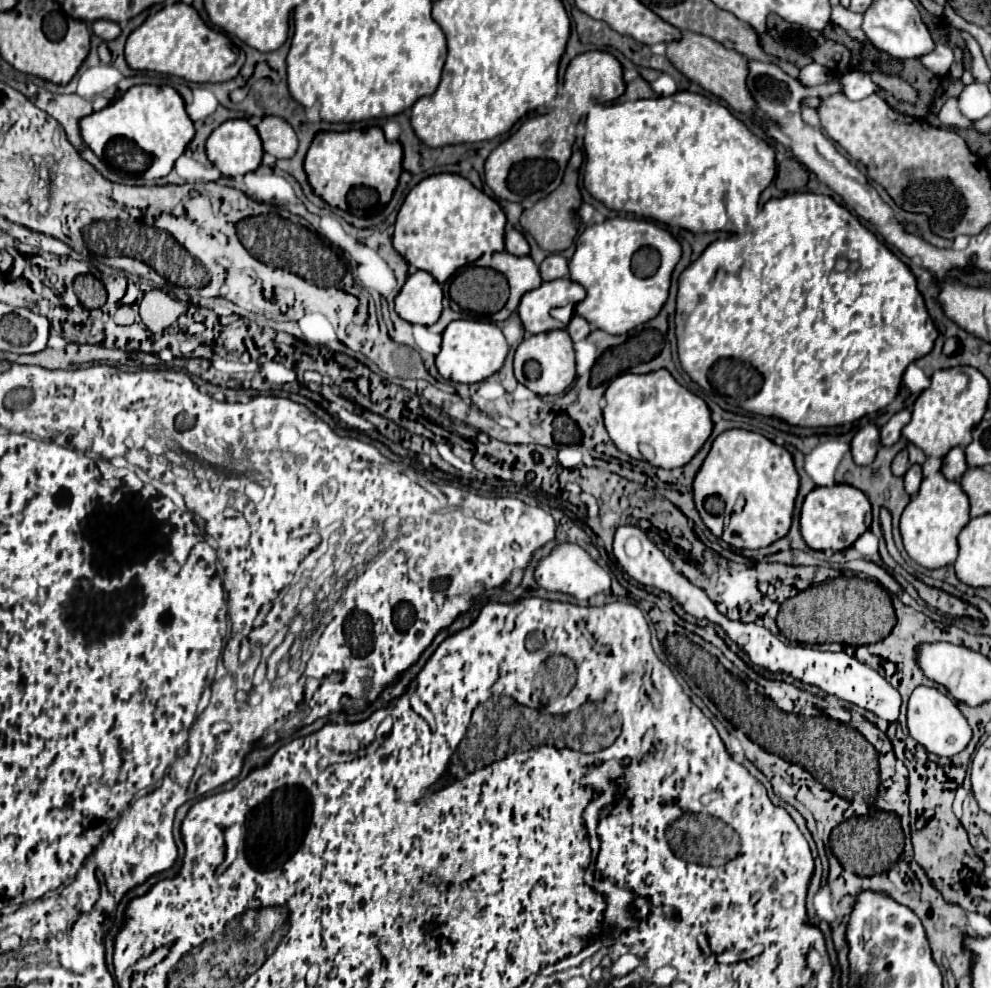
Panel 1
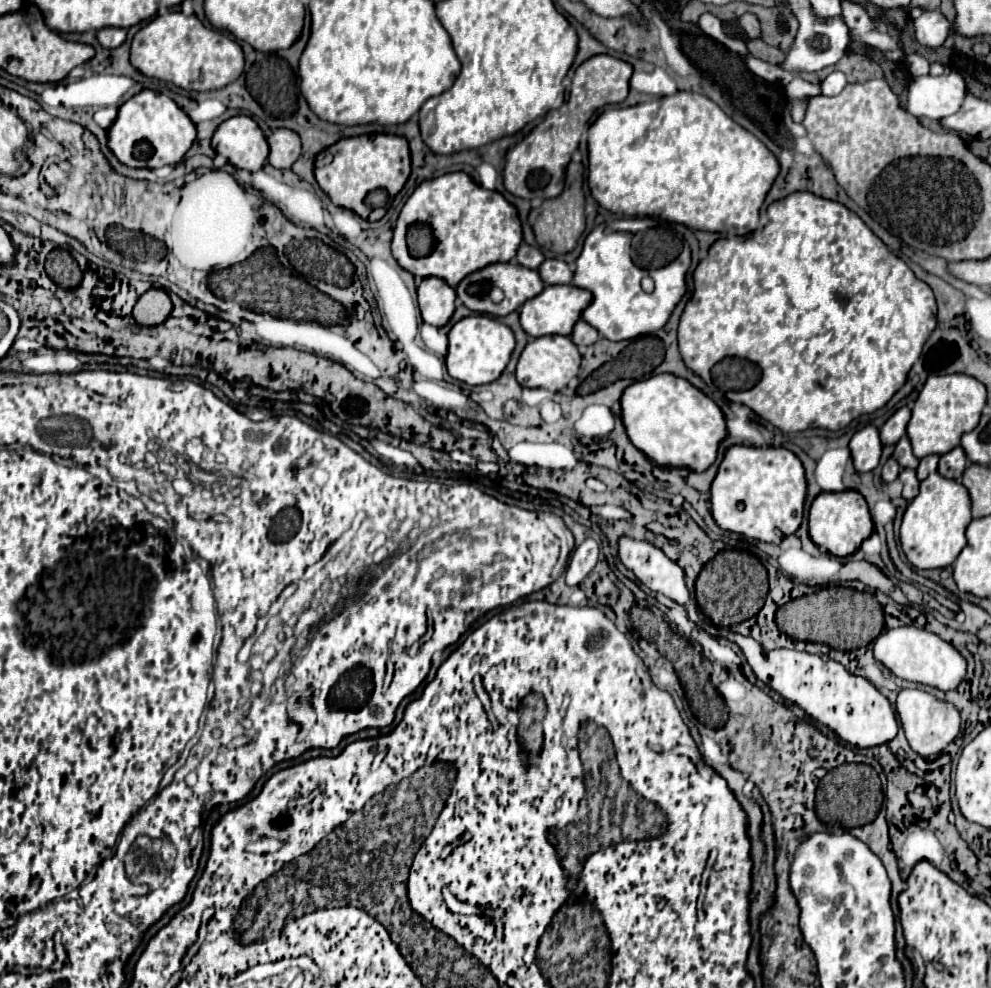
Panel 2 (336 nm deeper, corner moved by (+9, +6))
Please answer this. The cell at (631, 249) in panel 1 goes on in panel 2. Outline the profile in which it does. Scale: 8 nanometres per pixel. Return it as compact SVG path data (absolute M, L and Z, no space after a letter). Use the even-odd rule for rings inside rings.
M618 218L604 222L586 236L576 260L572 284L592 292L592 302L582 318L608 340L628 340L660 330L686 292L688 268L690 246L664 220ZM644 276L654 280L654 292L650 294L640 286Z

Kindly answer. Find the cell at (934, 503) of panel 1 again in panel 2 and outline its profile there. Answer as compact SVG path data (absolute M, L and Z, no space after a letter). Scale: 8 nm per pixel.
M932 472L920 484L920 494L908 504L902 526L900 526L900 546L908 562L918 570L926 568L946 568L966 546L964 530L970 524L970 496L968 490L956 482Z

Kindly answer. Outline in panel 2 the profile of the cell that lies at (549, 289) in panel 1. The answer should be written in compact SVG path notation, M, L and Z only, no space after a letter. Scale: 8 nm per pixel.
M560 284L560 286L546 286L538 296L526 300L520 308L520 324L526 334L532 338L546 336L546 334L564 334L568 336L572 332L572 326L578 322L582 310L590 304L592 294L584 288L576 288L572 284Z

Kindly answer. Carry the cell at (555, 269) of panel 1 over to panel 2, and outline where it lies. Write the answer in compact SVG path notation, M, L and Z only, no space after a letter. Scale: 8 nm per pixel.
M558 258L544 260L538 268L538 274L544 284L570 284L572 280L572 270L564 260Z

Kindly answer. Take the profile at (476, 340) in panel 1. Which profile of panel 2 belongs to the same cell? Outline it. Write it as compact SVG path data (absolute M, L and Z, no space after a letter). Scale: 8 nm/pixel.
M466 316L458 320L448 332L448 342L450 342L446 354L448 374L470 386L488 384L496 380L506 368L516 344L512 330L490 316Z

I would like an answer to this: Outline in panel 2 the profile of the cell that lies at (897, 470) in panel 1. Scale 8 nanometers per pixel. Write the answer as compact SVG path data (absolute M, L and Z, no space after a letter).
M888 458L888 462L882 466L882 480L884 482L892 482L892 480L898 478L898 474L900 474L898 462L894 458Z

